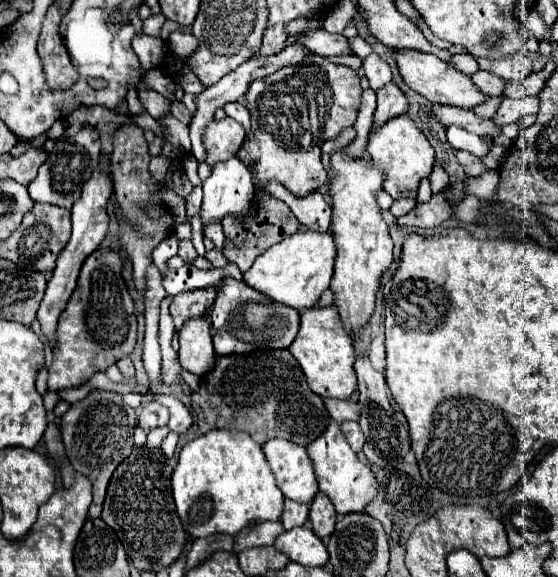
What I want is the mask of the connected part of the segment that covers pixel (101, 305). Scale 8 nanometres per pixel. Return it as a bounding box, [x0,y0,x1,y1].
[47,250,135,392]

